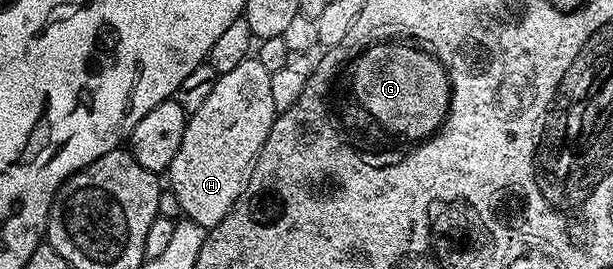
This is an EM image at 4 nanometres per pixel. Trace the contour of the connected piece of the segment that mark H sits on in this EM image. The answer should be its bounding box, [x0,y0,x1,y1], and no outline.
[169,57,275,229]

